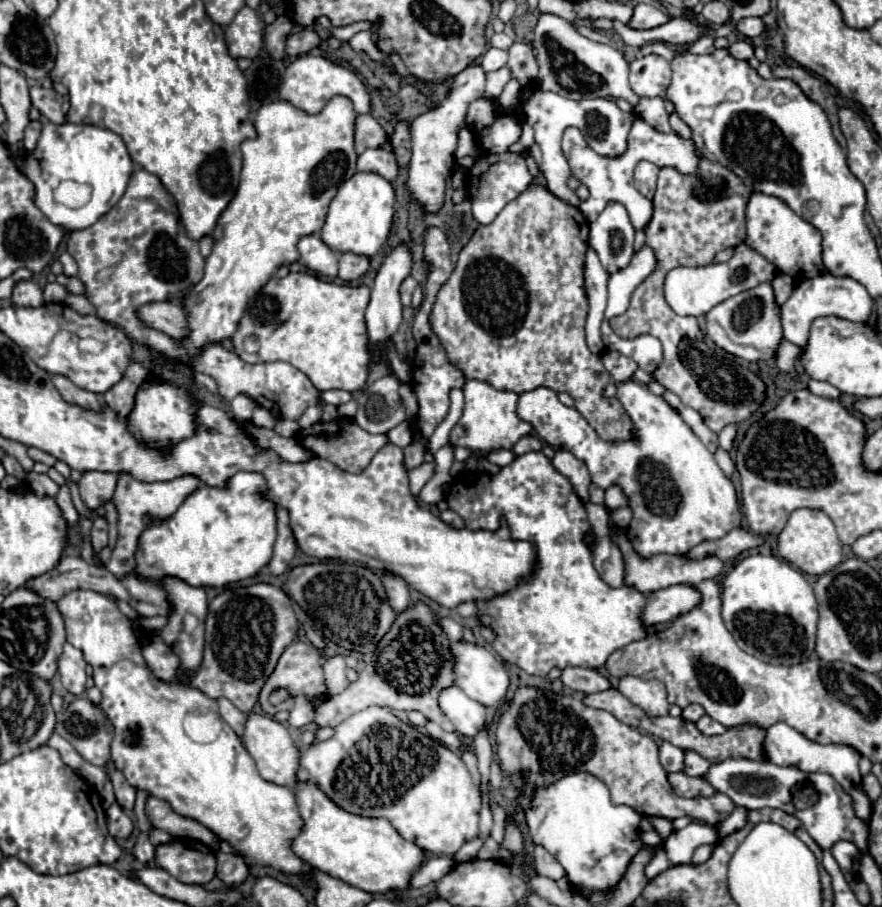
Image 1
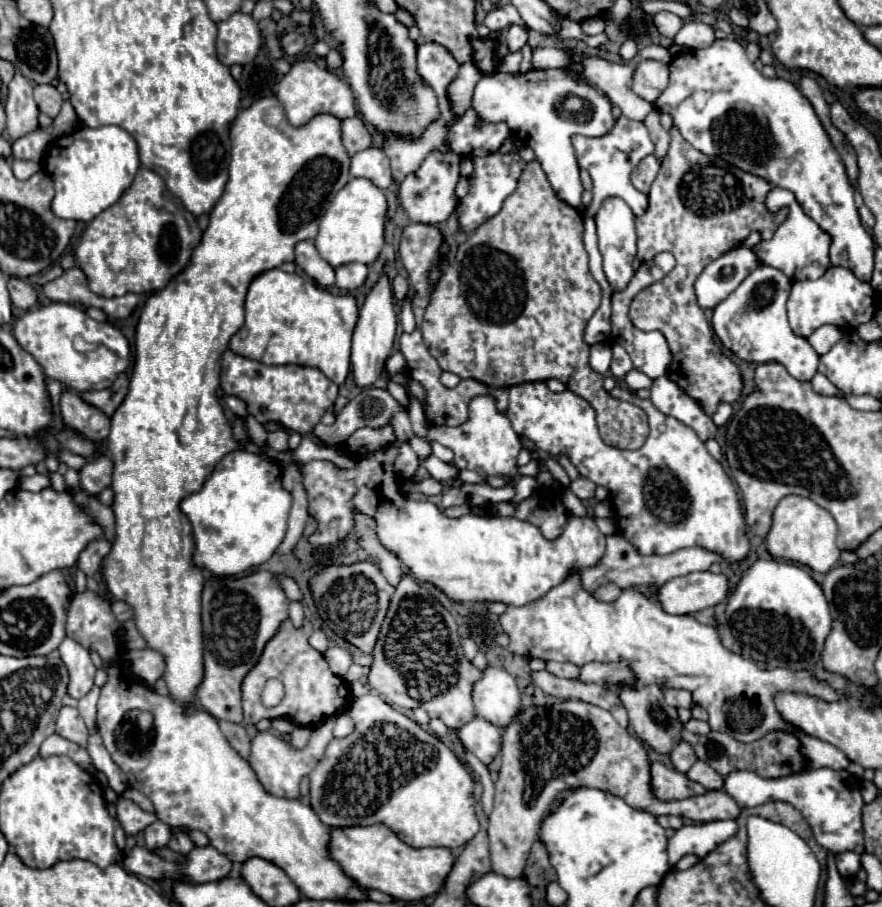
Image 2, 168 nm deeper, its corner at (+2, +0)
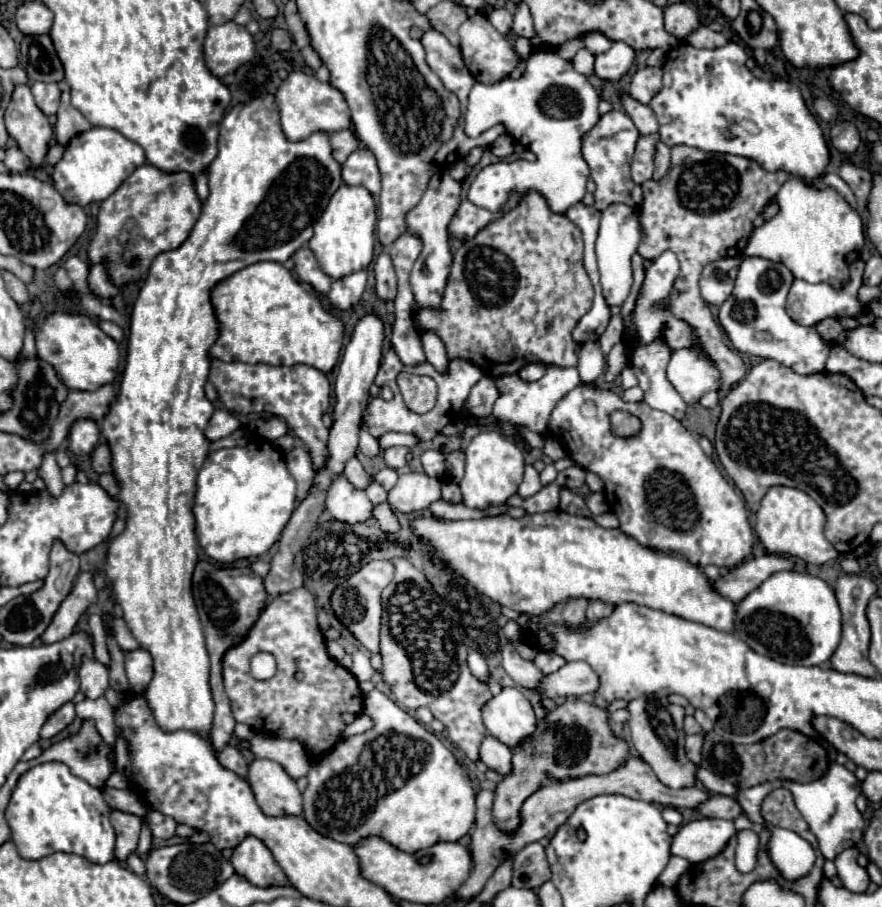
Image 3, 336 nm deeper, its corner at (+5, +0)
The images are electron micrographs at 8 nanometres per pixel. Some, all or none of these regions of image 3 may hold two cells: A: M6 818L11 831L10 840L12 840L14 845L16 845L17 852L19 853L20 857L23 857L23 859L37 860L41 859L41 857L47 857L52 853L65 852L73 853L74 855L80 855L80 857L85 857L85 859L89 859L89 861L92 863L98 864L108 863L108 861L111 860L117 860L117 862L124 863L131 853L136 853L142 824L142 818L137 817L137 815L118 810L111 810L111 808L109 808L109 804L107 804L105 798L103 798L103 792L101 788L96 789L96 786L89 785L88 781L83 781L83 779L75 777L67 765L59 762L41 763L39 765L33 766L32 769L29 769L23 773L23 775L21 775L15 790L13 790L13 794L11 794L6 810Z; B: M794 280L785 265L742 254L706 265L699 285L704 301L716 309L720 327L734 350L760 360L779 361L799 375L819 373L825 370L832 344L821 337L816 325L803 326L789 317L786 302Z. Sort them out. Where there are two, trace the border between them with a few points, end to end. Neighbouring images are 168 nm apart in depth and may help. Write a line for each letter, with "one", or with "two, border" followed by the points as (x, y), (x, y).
A: two, border (111, 810), (109, 821), (114, 831), (114, 859)
B: two, border (742, 256), (738, 264), (738, 271), (732, 290), (717, 309)

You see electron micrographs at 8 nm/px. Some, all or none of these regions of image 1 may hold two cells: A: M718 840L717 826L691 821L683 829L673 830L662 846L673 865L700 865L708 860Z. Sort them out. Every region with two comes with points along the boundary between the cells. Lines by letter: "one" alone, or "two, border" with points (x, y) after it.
A: two, border (712, 846), (710, 844), (698, 846), (690, 858), (691, 863)

